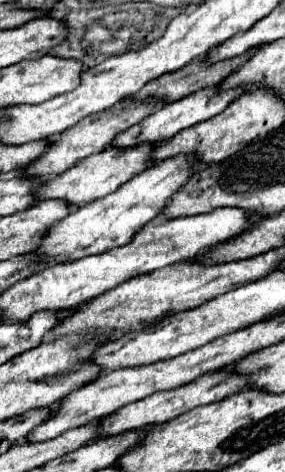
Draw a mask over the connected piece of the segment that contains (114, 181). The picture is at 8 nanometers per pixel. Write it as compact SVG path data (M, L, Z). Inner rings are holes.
M144 142L142 146L132 146L132 148L106 148L104 152L94 154L92 158L86 158L84 162L78 162L76 166L66 170L64 176L60 174L60 176L44 182L40 186L40 190L36 192L36 196L40 200L62 198L72 208L84 206L86 202L92 202L110 192L116 192L116 188L120 188L124 182L128 182L136 174L142 174L144 170L148 170L154 164L154 156L152 156L154 148L156 148L156 144L148 144L148 142Z

